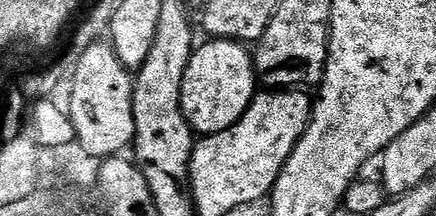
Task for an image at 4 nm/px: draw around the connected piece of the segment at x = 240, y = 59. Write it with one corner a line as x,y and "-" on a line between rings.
209,38
195,48
186,65
180,104
193,132
203,137
230,129
246,113
252,98
258,94
258,76
254,55
235,39

